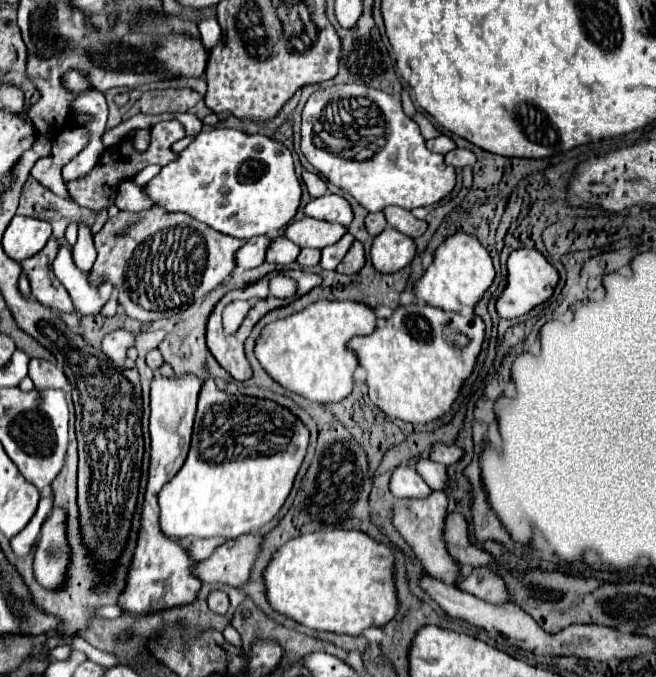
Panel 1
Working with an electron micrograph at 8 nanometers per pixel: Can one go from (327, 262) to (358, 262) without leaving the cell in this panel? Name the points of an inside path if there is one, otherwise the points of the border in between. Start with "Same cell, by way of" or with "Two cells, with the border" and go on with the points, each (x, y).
Two cells, with the border (336, 270), (336, 267), (340, 264), (340, 261), (344, 259), (346, 253), (348, 253), (348, 251), (352, 248), (352, 245), (355, 243), (355, 240)

